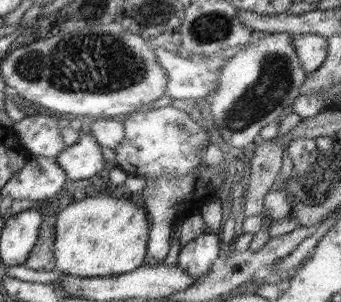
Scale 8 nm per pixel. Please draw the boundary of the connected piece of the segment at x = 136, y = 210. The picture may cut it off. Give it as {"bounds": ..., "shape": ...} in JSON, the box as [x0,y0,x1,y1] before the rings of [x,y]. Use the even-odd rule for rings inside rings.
{"bounds":[54,193,150,278],"shape":[[[112,193],[85,197],[75,201],[56,214],[54,260],[57,269],[67,275],[84,278],[123,275],[143,266],[148,257],[147,241],[150,221],[144,206],[136,198],[117,198]]]}

